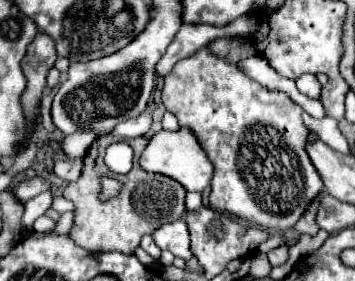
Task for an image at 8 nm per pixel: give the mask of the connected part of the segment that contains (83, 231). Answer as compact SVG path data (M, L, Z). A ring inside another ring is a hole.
M99 136L87 150L85 158L83 158L83 174L77 182L71 182L65 190L63 196L67 200L71 200L75 204L75 218L73 218L73 226L69 230L69 238L81 246L83 250L97 250L97 252L121 252L121 254L133 254L135 248L139 246L141 238L145 234L153 234L153 230L157 230L159 226L179 220L185 216L185 194L187 190L175 182L169 176L163 174L153 174L153 172L145 172L139 166L139 156L143 152L143 148L147 146L149 138L141 136L141 138L127 138L127 144L135 150L133 156L133 168L127 174L113 174L105 162L103 162L103 152L109 144L119 142L121 138L117 136ZM103 176L115 176L115 180L119 180L123 184L121 192L109 200L101 200L101 178Z

